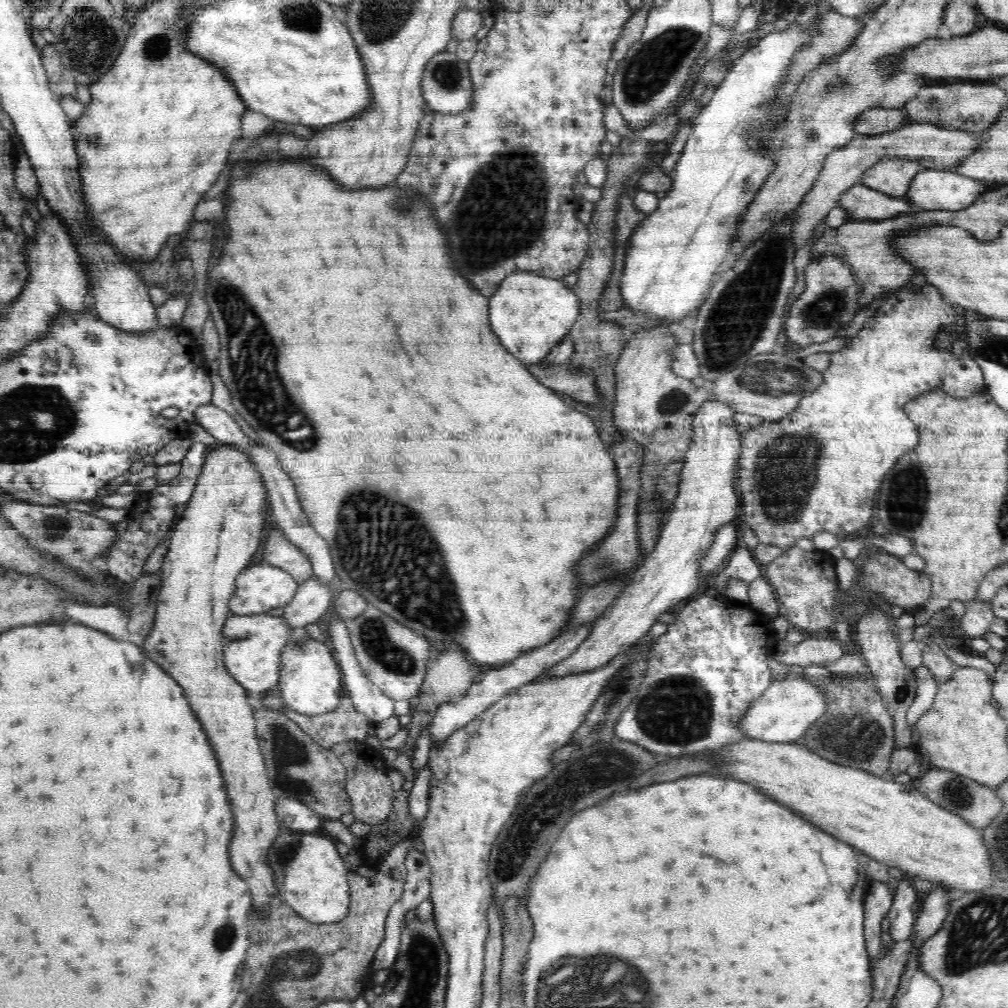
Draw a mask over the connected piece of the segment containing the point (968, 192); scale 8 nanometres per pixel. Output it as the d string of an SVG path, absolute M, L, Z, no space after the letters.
M928 168L923 169L914 176L910 182L910 188L907 189L906 199L910 200L911 206L916 211L954 211L968 208L970 204L983 193L988 191L988 186L984 180L979 181L964 176L950 169Z

